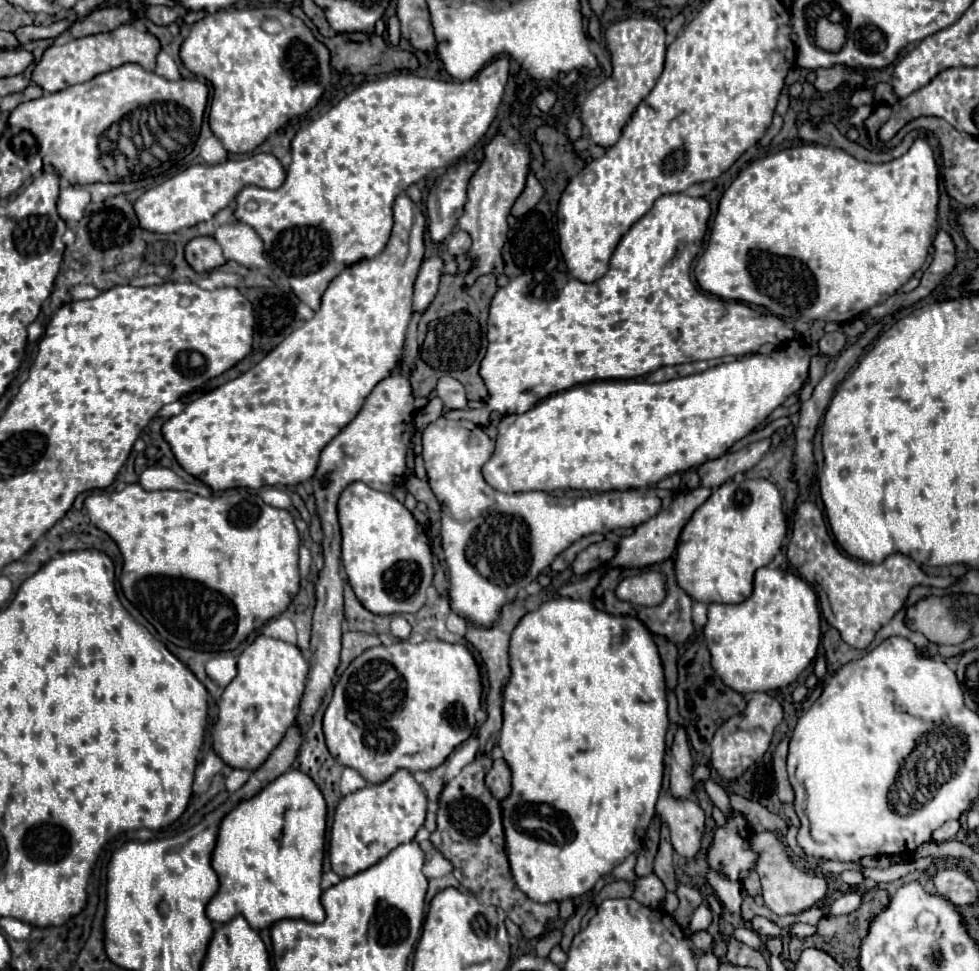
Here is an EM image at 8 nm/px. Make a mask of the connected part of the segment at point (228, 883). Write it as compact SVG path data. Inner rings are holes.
M299 770L285 772L257 796L239 802L219 826L217 848L213 852L213 870L217 872L221 886L205 908L211 922L225 924L231 916L243 916L253 930L269 928L283 918L323 922L325 910L319 900L319 882L325 846L325 818L327 808L323 794L315 782ZM283 791L287 791L289 796L289 808L284 804L286 796ZM307 876L309 882L305 884L287 884L281 880L299 880Z

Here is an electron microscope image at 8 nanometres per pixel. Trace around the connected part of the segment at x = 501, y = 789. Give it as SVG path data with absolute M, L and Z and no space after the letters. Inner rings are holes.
M497 758L493 762L491 770L487 772L485 782L497 800L507 798L507 794L511 792L511 770L503 758Z

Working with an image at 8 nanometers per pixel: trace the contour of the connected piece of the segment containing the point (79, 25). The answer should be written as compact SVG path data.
M101 8L101 10L93 10L83 20L75 20L73 26L69 28L69 34L73 38L81 38L81 36L99 34L99 32L111 32L119 24L125 24L129 20L131 20L131 12L129 10L123 10L123 8Z

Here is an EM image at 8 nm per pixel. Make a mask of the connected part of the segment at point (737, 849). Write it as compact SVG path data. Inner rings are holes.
M741 814L727 820L725 828L715 830L715 838L707 862L729 880L745 880L757 862L757 854L749 848L749 828Z

